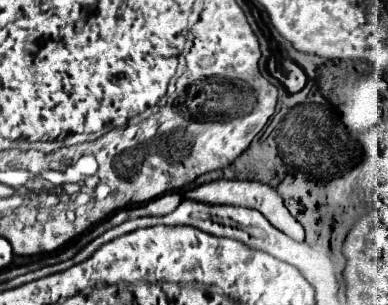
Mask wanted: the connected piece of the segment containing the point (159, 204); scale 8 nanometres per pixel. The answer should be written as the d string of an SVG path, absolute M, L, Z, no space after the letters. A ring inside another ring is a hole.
M166 193L158 199L152 199L140 207L128 207L128 209L120 209L118 213L114 213L112 217L108 217L104 223L100 223L94 231L90 231L90 239L92 237L98 237L102 235L106 229L114 227L114 225L120 225L122 221L128 221L128 219L134 219L134 217L148 217L148 215L166 215L168 211L174 211L176 205L182 201L180 193Z

